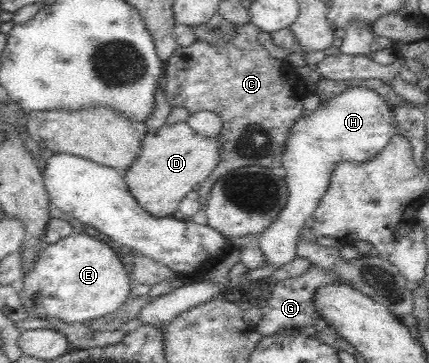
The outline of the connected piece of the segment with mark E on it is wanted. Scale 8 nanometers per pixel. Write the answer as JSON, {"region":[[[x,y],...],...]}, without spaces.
{"region":[[[94,233],[73,234],[64,240],[46,245],[34,267],[23,273],[19,293],[28,317],[58,318],[66,323],[86,323],[110,316],[129,299],[131,277],[126,259],[118,259],[119,251],[99,241]]]}

